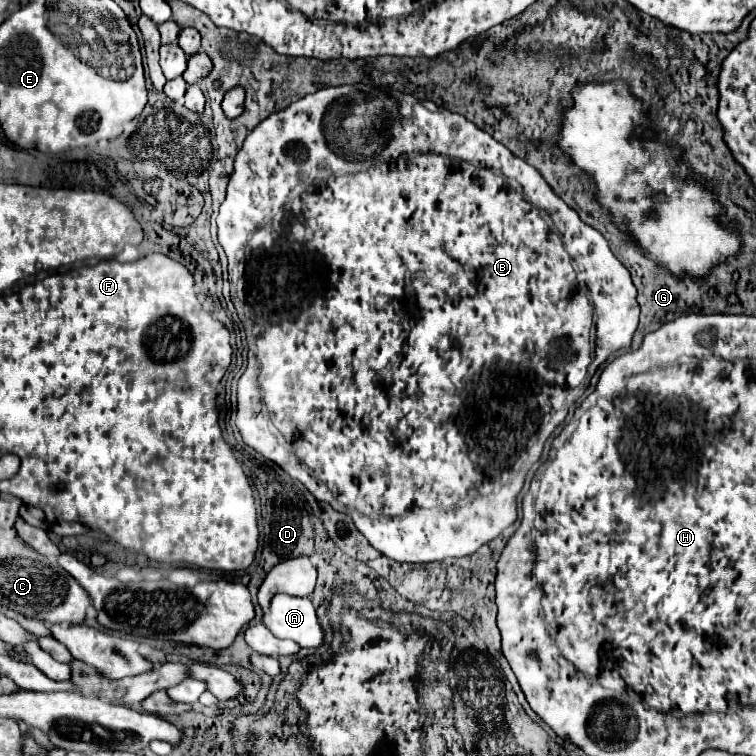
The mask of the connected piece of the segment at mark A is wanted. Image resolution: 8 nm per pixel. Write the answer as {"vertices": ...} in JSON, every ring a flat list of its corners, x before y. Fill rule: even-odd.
{"vertices":[[285,593,275,595,263,623,275,637,291,639,305,649,317,649,325,641,325,631,309,597,293,597]]}

